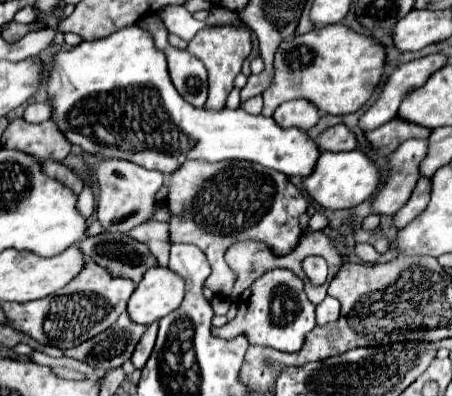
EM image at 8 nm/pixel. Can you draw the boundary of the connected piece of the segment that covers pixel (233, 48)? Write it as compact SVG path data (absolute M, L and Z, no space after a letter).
M241 23L239 27L223 25L223 27L203 27L191 41L189 41L189 53L199 57L203 65L209 71L209 99L205 103L207 109L221 109L225 107L225 99L233 89L233 79L237 73L241 73L243 61L251 53L251 29Z

